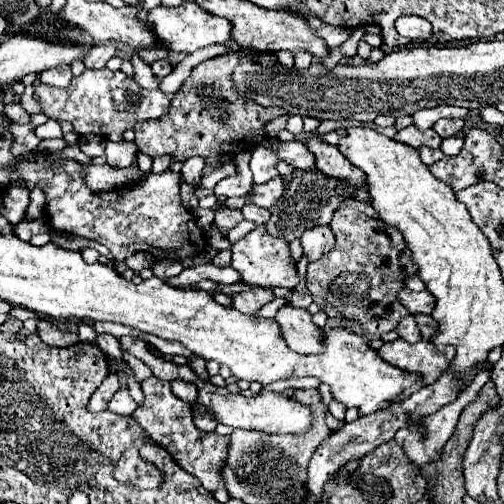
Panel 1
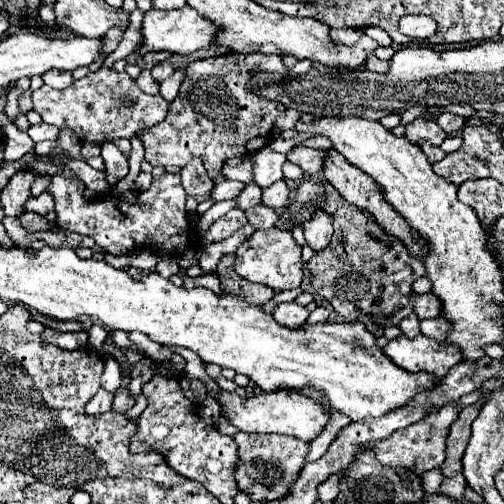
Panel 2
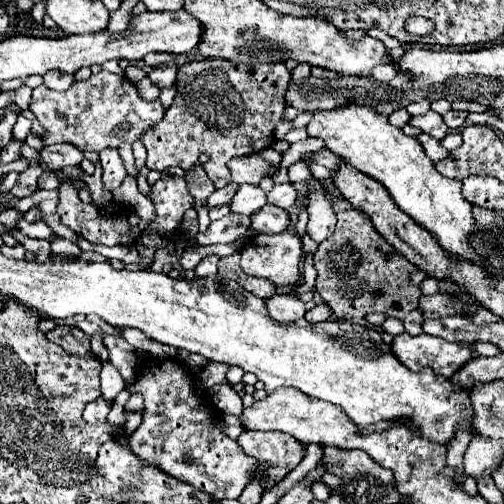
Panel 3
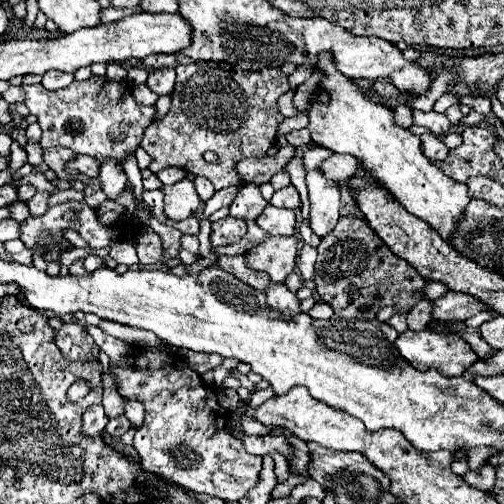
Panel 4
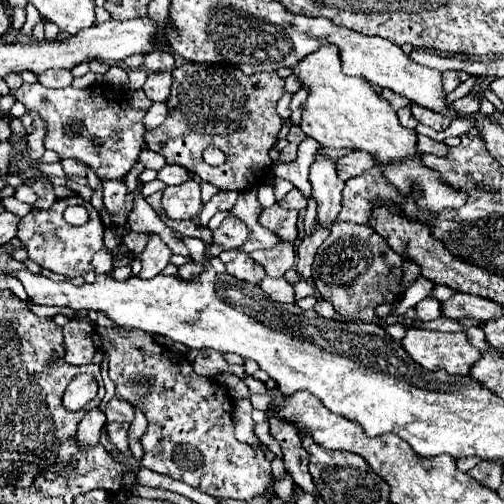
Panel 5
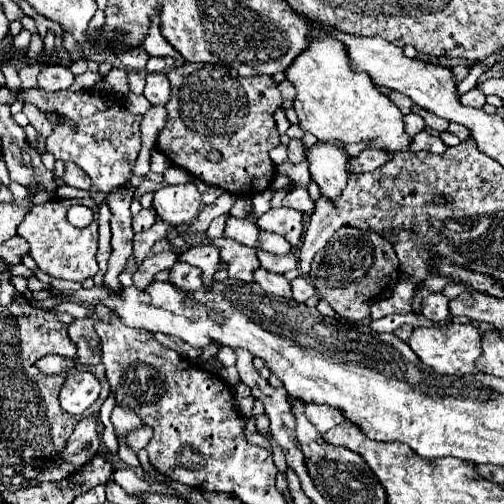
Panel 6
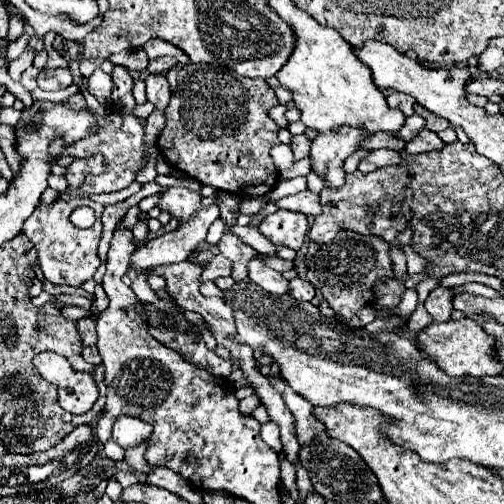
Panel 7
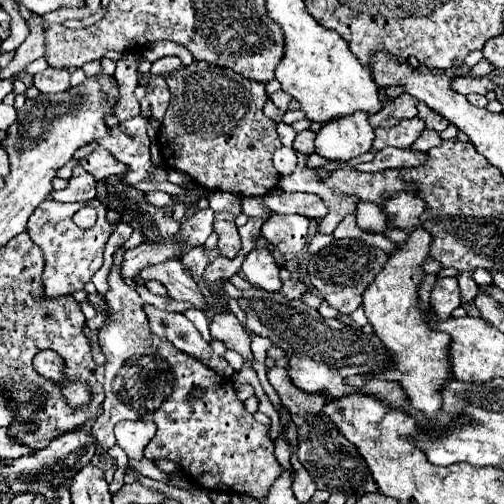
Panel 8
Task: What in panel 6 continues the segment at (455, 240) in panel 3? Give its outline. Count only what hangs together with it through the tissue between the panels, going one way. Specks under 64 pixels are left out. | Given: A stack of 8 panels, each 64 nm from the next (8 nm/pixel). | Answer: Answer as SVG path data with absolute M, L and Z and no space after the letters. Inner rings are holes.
M320 32L310 42L310 48L304 50L286 70L286 78L296 86L298 94L294 98L294 108L300 118L300 128L304 132L312 132L320 142L336 142L336 144L354 144L354 142L370 142L370 148L384 152L404 152L412 144L412 136L404 132L402 112L382 94L364 72L352 72L348 68L348 56L344 52L344 44L332 40L332 36Z

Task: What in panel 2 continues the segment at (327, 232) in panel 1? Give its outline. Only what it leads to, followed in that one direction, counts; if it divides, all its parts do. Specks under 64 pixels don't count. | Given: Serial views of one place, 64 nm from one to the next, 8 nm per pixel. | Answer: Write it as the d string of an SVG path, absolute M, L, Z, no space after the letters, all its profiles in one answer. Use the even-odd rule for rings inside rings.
M324 212L324 216L314 216L312 222L304 224L304 240L314 250L320 252L330 244L332 238L332 216Z

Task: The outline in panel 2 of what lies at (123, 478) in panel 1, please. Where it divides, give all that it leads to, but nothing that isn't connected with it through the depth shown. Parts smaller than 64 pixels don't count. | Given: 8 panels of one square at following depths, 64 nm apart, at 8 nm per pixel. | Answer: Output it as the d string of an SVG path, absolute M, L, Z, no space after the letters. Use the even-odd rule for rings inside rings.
M156 374L142 386L142 394L146 396L148 406L136 418L138 434L130 442L130 452L160 452L166 456L166 462L176 468L176 472L182 472L182 476L200 482L214 496L236 496L238 488L232 480L232 468L236 464L234 438L222 436L214 426L200 422L200 418L196 416L196 406L188 398L184 398L178 378L164 378Z

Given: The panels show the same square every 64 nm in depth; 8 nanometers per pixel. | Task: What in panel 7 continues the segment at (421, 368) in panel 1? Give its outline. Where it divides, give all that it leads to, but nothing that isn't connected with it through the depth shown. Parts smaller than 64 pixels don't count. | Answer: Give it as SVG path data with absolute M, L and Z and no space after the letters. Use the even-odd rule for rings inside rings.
M464 318L460 322L454 320L440 322L440 324L432 322L430 326L426 326L416 334L416 344L418 350L448 376L484 378L484 376L500 374L500 368L496 366L496 358L492 356L492 338L488 338L482 326L470 318Z

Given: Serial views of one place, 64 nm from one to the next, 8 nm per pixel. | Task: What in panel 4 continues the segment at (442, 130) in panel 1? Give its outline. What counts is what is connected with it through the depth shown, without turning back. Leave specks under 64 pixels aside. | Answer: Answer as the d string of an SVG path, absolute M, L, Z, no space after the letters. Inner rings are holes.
M454 104L454 106L450 106L448 110L446 110L446 118L450 120L450 124L454 126L454 124L458 124L466 114L470 112L470 108L468 106L460 106L460 104Z

